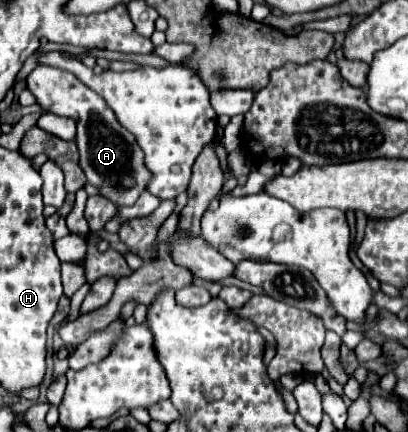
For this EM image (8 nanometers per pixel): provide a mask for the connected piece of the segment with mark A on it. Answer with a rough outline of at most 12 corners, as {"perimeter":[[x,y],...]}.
{"perimeter":[[37,66],[27,88],[77,122],[99,196],[133,206],[153,174],[135,136],[75,74]]}

